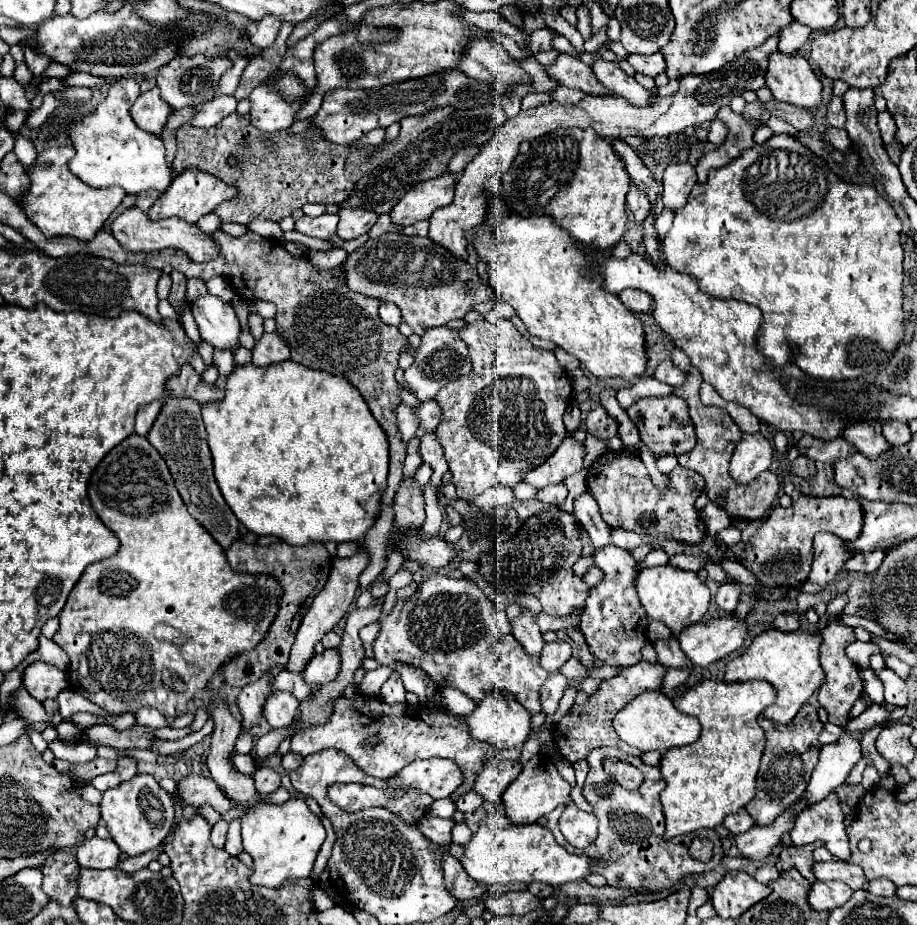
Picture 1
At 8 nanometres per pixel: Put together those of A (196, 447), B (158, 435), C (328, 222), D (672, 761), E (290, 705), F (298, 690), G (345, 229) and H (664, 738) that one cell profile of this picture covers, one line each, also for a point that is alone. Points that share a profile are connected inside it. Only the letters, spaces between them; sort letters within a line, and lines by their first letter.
A B
C
D
E
F
G
H

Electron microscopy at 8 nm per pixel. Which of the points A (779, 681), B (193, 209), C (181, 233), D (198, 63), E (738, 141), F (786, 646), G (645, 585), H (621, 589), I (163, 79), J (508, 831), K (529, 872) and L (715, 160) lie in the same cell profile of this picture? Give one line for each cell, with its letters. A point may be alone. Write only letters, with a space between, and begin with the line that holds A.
A F
B
C
D I
E L
G
H
J K

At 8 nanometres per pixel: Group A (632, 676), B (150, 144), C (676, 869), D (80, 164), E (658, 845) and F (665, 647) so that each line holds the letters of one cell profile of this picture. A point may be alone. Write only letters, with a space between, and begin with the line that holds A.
A
B D
C E
F

